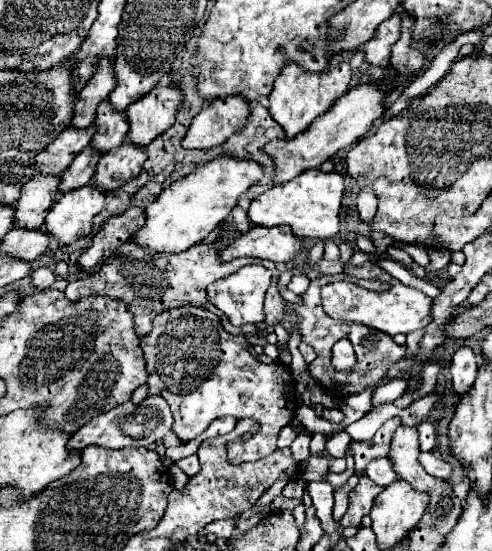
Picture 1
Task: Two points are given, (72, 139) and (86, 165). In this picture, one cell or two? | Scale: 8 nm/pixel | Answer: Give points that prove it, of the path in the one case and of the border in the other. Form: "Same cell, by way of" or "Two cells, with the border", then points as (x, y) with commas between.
Two cells, with the border (61, 175), (72, 164), (74, 158), (86, 146), (91, 145)

